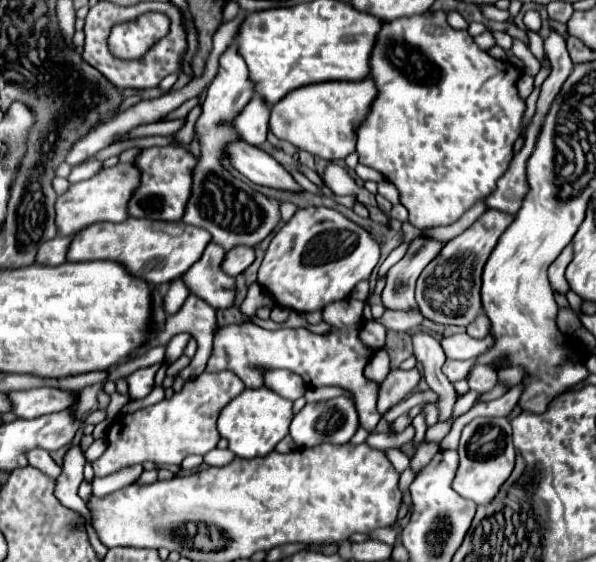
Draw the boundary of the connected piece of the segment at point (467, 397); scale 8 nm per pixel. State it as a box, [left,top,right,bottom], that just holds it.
[453,390,477,418]

